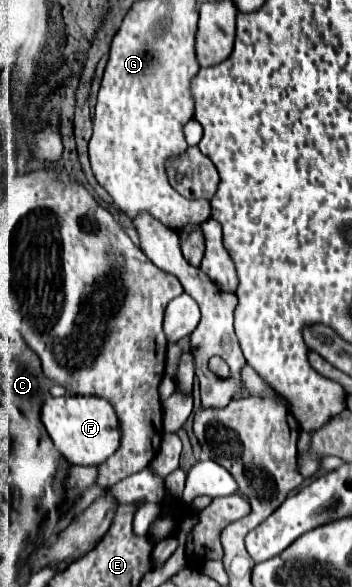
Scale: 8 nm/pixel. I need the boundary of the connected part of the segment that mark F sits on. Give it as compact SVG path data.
M72 396L48 398L40 408L40 422L52 438L60 456L70 464L98 466L104 458L112 456L120 446L120 430L114 408L96 396Z

